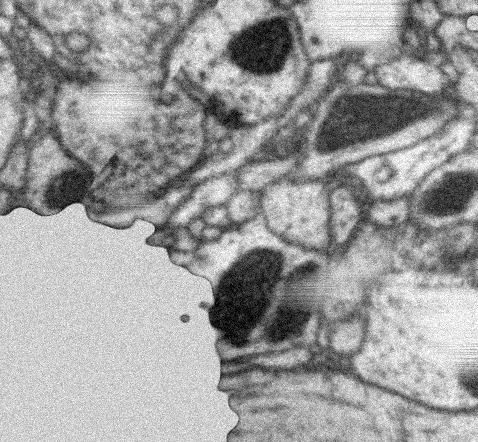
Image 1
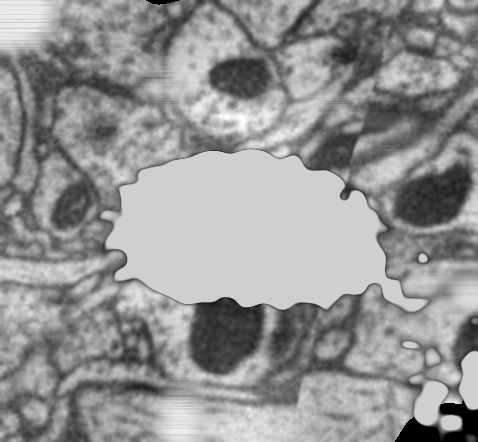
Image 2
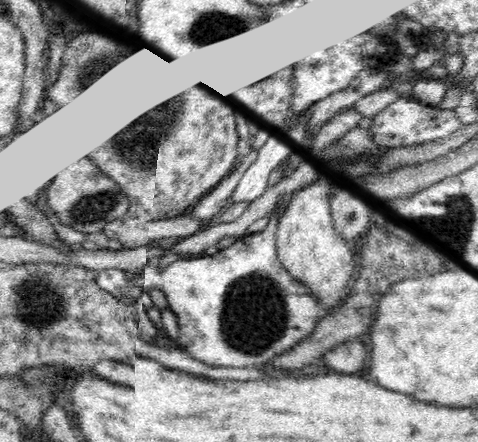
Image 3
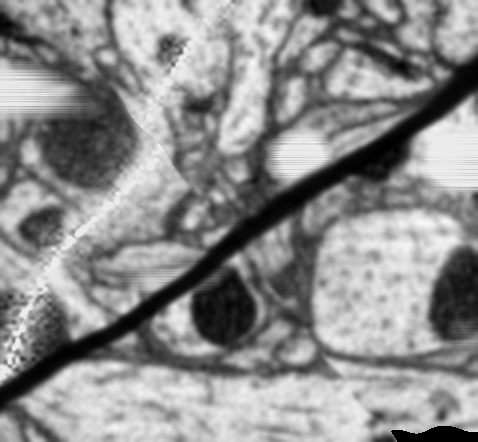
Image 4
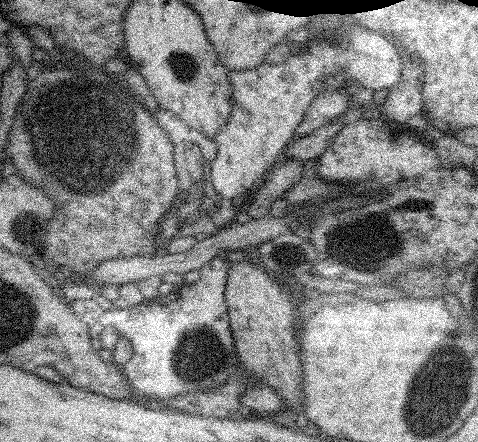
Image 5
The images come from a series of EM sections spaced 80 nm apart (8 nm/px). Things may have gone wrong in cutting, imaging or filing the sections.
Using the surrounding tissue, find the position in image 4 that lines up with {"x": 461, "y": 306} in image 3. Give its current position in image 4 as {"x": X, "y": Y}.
{"x": 401, "y": 251}

